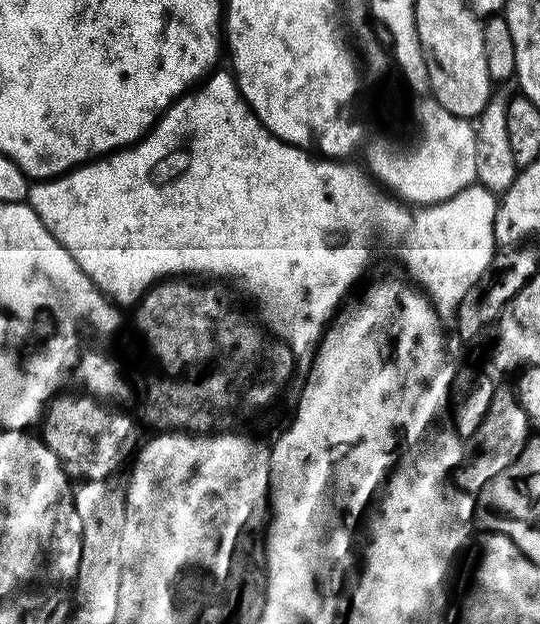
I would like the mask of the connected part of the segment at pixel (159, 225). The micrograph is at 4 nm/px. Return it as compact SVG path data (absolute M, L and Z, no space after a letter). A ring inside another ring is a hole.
M214 70L200 86L182 95L177 102L168 107L152 131L140 143L74 167L72 171L66 171L55 179L30 182L27 200L30 209L37 214L39 221L43 221L47 233L51 233L51 237L55 237L55 241L59 241L59 245L63 245L63 249L67 249L67 253L75 257L75 265L79 265L79 269L87 273L89 280L104 295L109 296L122 308L128 309L140 301L151 287L170 277L212 277L217 281L234 279L241 286L242 293L247 298L253 299L260 322L292 349L296 366L301 368L308 363L310 366L316 360L325 332L334 322L333 314L336 313L337 306L348 297L349 290L360 281L361 274L368 269L369 262L373 259L373 246L377 242L393 247L398 261L405 266L404 274L433 300L438 312L446 313L445 311L453 310L456 312L476 292L478 283L491 266L494 254L498 250L495 241L495 213L499 199L494 192L487 190L486 187L474 185L455 193L455 197L447 201L414 209L382 190L364 170L361 172L359 168L352 167L352 162L318 157L304 147L292 147L290 143L284 143L279 137L272 135L241 96L236 78L228 70L225 70L226 72L221 70Z

